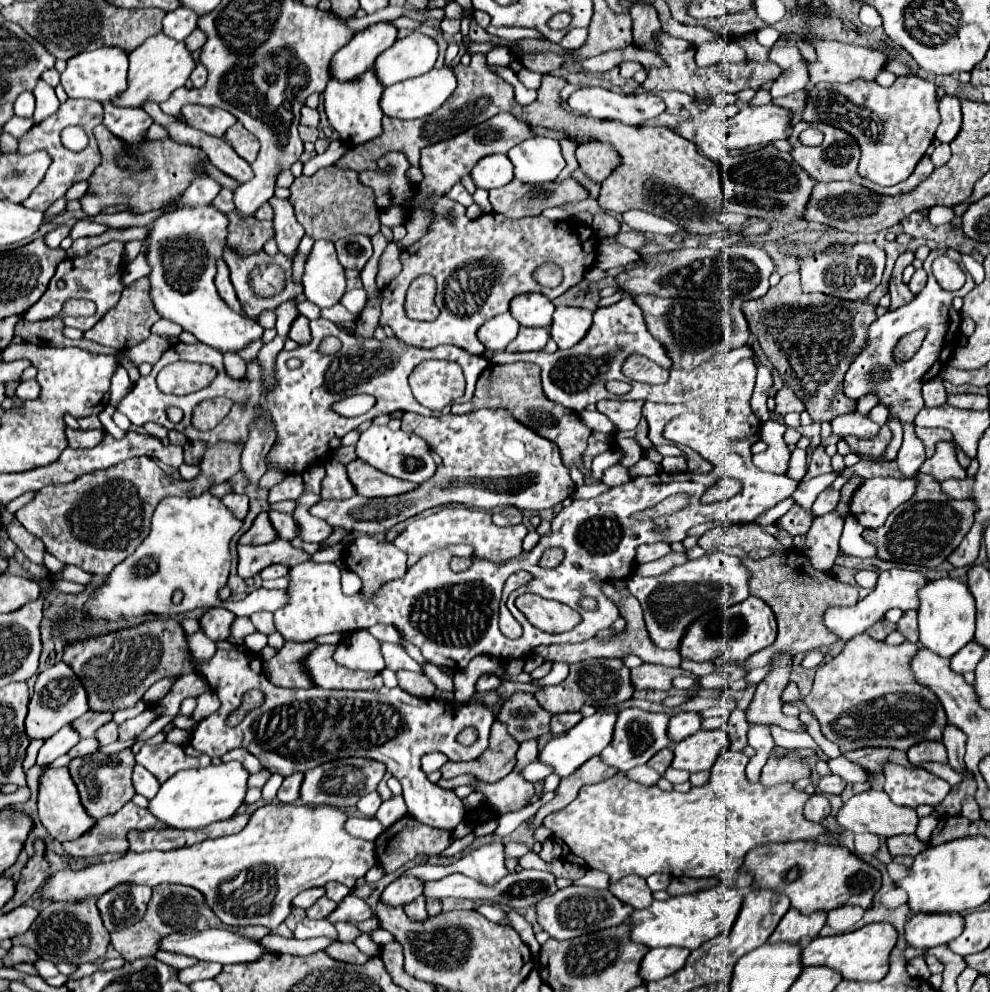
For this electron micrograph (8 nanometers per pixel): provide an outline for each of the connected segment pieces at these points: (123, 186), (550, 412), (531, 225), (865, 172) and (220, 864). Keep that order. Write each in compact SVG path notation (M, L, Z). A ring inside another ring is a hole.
M97 125L93 129L93 135L97 139L97 145L99 145L99 151L101 151L103 159L101 159L99 167L93 171L93 175L89 177L89 191L87 191L87 195L81 197L83 211L89 213L89 215L97 215L103 207L117 205L117 203L131 205L133 213L147 213L147 211L165 207L165 205L169 205L173 199L177 199L189 187L189 181L195 177L193 165L197 161L201 161L201 159L207 161L207 171L211 171L211 175L215 175L215 179L219 179L221 187L235 189L239 185L231 177L227 177L221 171L217 171L209 163L209 159L207 159L203 149L187 145L187 143L177 143L171 137L161 139L161 141L149 141L149 143L141 145L141 153L149 161L147 171L141 171L139 175L131 175L131 171L119 171L119 167L115 167L115 155L119 155L119 153L123 153L127 149L123 145L123 141L115 139L115 135L111 135L107 131L107 127L103 127L103 125Z
M491 363L489 369L479 375L477 389L475 389L471 403L453 405L453 413L469 413L473 409L483 409L483 407L487 407L487 409L501 407L501 409L509 411L515 421L523 423L525 427L531 427L537 435L553 441L561 449L565 467L577 467L583 473L585 485L591 485L591 483L595 483L595 479L591 477L591 471L585 469L583 459L581 459L591 431L587 431L587 427L581 423L581 419L575 411L567 411L567 407L559 407L557 403L551 403L545 397L539 373L541 371L535 363L511 363L511 365L493 365Z
M389 151L385 153L383 157L377 159L377 165L393 165L393 173L385 175L385 173L375 173L371 169L365 169L359 173L359 181L367 187L371 187L375 191L375 207L379 211L385 211L387 207L401 207L405 209L407 213L411 213L413 209L417 207L425 207L427 211L431 211L431 227L427 231L425 237L421 237L417 243L417 249L403 249L401 253L401 273L383 289L383 303L381 303L381 319L379 323L381 325L389 325L395 333L395 337L403 339L405 343L411 343L415 347L423 347L423 349L431 349L431 347L437 347L437 345L443 345L443 343L449 343L449 345L455 345L455 347L461 347L473 355L481 355L485 351L483 343L479 341L477 337L477 331L479 327L499 315L499 313L505 313L509 311L509 303L513 297L517 295L523 295L523 293L543 293L547 295L549 299L555 299L559 295L563 295L567 289L571 289L573 285L581 283L583 277L585 277L585 271L595 263L595 253L597 253L597 239L595 239L595 233L591 227L579 223L579 227L573 223L573 221L551 221L543 215L537 215L537 217L523 217L523 219L507 219L499 213L483 213L479 215L477 219L467 219L465 215L465 207L461 203L455 203L451 201L449 197L445 195L429 195L425 203L419 203L417 197L419 197L419 189L417 185L413 185L405 171L409 169L409 161L405 159L403 153L399 151ZM447 211L453 211L455 213L455 221L449 223L445 219L445 213ZM541 263L555 263L557 267L563 269L563 283L555 289L547 289L543 285L539 285L535 279L533 279L533 273L535 269L541 265ZM419 275L433 275L435 281L437 281L437 307L441 309L439 317L435 321L415 321L415 319L409 319L405 315L405 293L407 293L407 287L411 285L411 281Z
M897 77L897 81L891 87L881 87L879 83L863 83L861 79L855 83L817 83L813 89L809 89L803 119L809 123L811 121L831 123L855 135L861 147L861 161L859 161L861 177L871 179L873 183L879 185L897 185L899 179L907 179L913 173L917 161L925 155L939 127L935 85L921 77Z
M269 803L257 809L247 827L237 835L205 839L173 851L129 851L125 857L111 863L97 863L79 871L57 871L41 897L71 903L83 897L99 897L111 887L127 881L149 887L159 883L179 883L201 891L207 905L225 925L263 925L275 929L289 915L291 901L297 893L311 887L323 887L329 881L353 889L357 879L377 863L375 843L349 835L345 831L345 821L347 813L331 805ZM227 881L233 881L233 895L223 897L221 885Z

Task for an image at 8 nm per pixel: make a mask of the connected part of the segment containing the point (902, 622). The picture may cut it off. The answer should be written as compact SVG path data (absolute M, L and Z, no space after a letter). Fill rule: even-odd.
M905 611L903 617L899 619L899 629L907 641L911 643L917 643L919 641L919 629L917 629L917 613L915 611Z

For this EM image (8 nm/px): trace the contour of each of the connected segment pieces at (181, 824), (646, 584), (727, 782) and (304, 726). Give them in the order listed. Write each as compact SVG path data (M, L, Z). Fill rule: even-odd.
M239 761L209 765L203 769L187 769L169 777L155 799L149 801L149 809L157 815L159 821L175 827L175 829L195 829L207 827L215 821L223 821L235 815L235 811L243 805L247 793L249 771Z
M711 553L695 561L687 561L679 567L673 567L667 575L659 577L629 577L627 589L635 595L645 613L645 625L651 641L659 649L679 649L679 643L687 631L687 627L699 619L703 613L717 607L719 599L731 597L731 605L745 601L749 591L751 573L745 569L739 557L725 553Z
M721 751L719 759L711 767L709 781L701 787L691 787L687 793L661 791L657 785L641 785L629 781L623 775L613 775L601 783L581 787L575 801L571 801L561 811L555 811L543 819L543 825L553 831L555 841L563 847L563 857L569 861L609 873L611 883L619 881L625 875L649 877L653 873L669 873L671 877L715 877L721 883L737 889L747 889L753 879L749 873L741 873L745 855L749 849L771 843L771 841L801 841L815 839L817 835L827 833L819 823L807 821L803 815L803 805L809 799L805 791L797 791L791 783L781 783L775 787L763 787L761 783L749 783L745 777L745 765L749 757L745 753Z
M217 649L209 661L195 659L193 653L189 651L189 657L191 657L195 671L205 675L207 683L211 681L211 689L215 691L215 695L221 701L219 711L215 711L213 715L209 715L201 723L197 723L197 727L193 729L191 741L189 741L193 749L199 749L199 751L207 753L209 757L221 757L229 749L243 747L249 753L253 753L261 761L263 767L267 767L271 773L279 773L283 777L289 777L297 771L305 773L317 765L323 765L331 759L341 759L341 757L375 759L375 761L385 763L387 771L401 783L407 809L411 815L415 815L415 819L419 819L421 823L427 823L431 827L437 827L437 829L455 829L465 819L465 807L459 801L459 797L451 789L441 789L435 783L431 783L427 779L427 775L421 771L419 759L425 753L433 753L433 751L443 751L453 761L477 759L489 745L489 729L491 729L491 723L495 721L495 715L491 709L487 709L483 705L473 705L473 703L467 703L467 705L441 703L435 697L421 699L421 697L409 695L407 691L403 691L399 687L395 687L395 689L381 687L379 691L329 691L329 689L321 689L321 687L281 689L281 687L275 687L273 683L269 683L269 679L265 677L263 667L261 667L261 657L251 655L249 651ZM251 689L261 689L265 693L265 703L261 707L253 709L237 727L227 727L225 725L227 715L241 705L243 695ZM467 725L475 725L475 729L479 731L479 739L471 747L457 743L457 733Z

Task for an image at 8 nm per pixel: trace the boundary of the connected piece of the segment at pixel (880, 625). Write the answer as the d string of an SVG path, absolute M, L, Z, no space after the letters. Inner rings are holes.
M879 619L871 629L867 629L867 635L871 635L873 639L879 639L879 641L883 641L891 631L895 631L895 623L891 623L891 621L887 621L887 619Z

